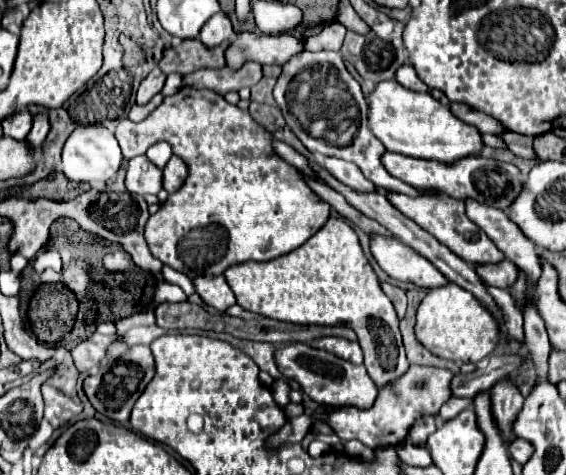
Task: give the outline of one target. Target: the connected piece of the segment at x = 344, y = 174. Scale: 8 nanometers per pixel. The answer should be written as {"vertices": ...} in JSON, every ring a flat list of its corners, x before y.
{"vertices":[[325,157,323,165,329,167,331,175,337,175,341,183,349,183,349,187,357,187,357,191,373,191,375,185,363,177,361,169,349,161,337,159,337,157]]}

